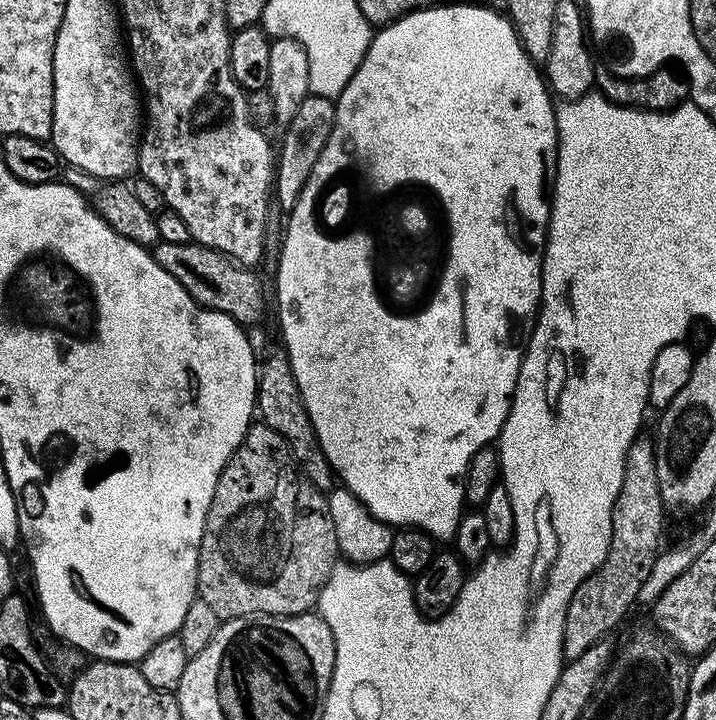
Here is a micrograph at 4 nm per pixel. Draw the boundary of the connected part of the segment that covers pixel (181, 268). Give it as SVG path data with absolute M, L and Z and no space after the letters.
M160 242L154 249L154 255L158 266L162 266L162 270L166 270L166 274L177 280L186 294L190 294L190 298L204 308L226 314L241 326L256 324L263 318L264 284L255 276L257 273L253 269L245 268L218 250L195 242Z

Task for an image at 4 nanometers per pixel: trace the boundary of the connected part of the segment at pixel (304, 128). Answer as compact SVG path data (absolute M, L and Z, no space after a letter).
M307 96L298 106L294 118L283 125L284 137L278 140L278 155L274 160L274 204L284 214L290 214L314 170L318 158L322 158L322 150L326 150L326 142L334 130L336 121L336 100L330 96Z

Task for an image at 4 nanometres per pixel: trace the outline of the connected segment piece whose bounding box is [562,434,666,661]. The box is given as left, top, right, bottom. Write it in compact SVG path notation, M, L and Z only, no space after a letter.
M637 435L626 454L622 490L618 490L612 511L612 533L606 558L584 579L578 590L574 590L574 598L570 598L562 630L565 661L586 654L590 646L613 635L611 632L623 622L632 604L637 603L638 590L642 590L642 582L646 582L650 570L654 570L656 557L662 551L660 539L664 536L666 509L658 490L656 446L651 435L644 435Z

